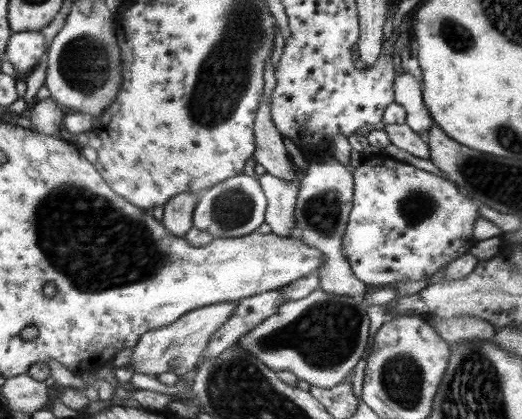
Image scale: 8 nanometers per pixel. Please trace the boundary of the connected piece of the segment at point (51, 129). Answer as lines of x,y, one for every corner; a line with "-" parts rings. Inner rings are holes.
50,96
39,100
32,110
30,110
30,120
34,124
32,129
46,136
59,137
62,128
63,118
67,111
57,104

